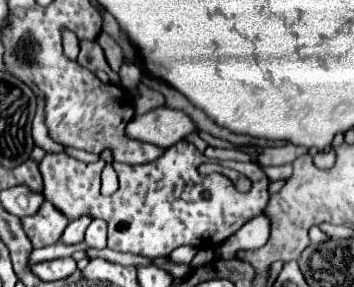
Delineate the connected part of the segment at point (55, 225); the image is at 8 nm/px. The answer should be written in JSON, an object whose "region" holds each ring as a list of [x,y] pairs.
{"region":[[[45,202],[41,206],[41,212],[37,212],[37,216],[29,216],[23,218],[23,232],[27,234],[27,238],[31,240],[33,248],[43,248],[43,246],[51,246],[61,238],[61,232],[65,230],[65,226],[69,224],[69,220],[65,216],[61,216],[61,212],[57,212],[57,208],[51,208],[53,204]]]}

